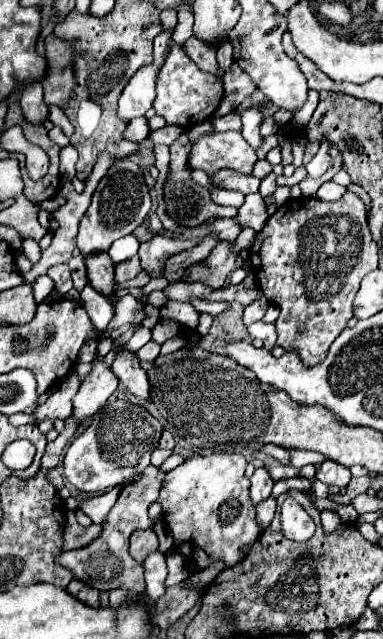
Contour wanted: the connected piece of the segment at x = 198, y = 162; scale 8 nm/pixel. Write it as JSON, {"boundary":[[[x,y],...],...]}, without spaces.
{"boundary":[[[240,131],[210,133],[200,137],[190,153],[190,167],[202,169],[210,177],[210,185],[220,189],[212,177],[220,169],[234,169],[238,173],[250,175],[254,163],[258,161],[254,149],[244,141]]]}

